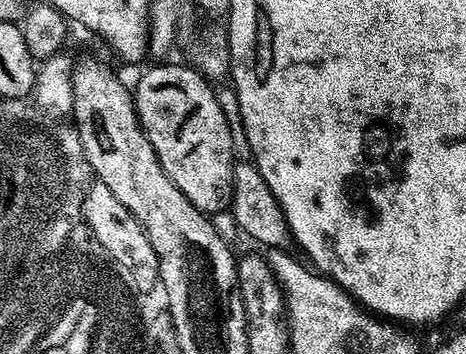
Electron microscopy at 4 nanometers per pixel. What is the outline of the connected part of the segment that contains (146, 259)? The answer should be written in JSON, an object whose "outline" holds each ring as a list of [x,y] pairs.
{"outline":[[[95,183],[88,189],[82,201],[84,207],[83,223],[90,227],[98,242],[106,246],[114,261],[128,272],[129,281],[140,288],[141,293],[151,293],[152,287],[160,284],[160,259],[154,254],[154,246],[150,246],[150,238],[144,233],[144,227],[110,194],[110,190],[101,183]]]}

